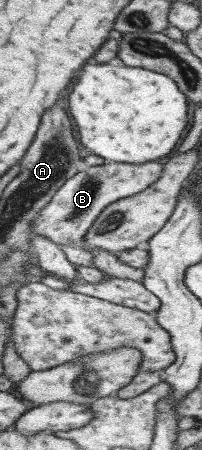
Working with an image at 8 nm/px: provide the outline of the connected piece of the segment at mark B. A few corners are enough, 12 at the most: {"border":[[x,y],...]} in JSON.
{"border":[[163,162],[82,167],[31,223],[81,246],[100,212],[144,190]]}

